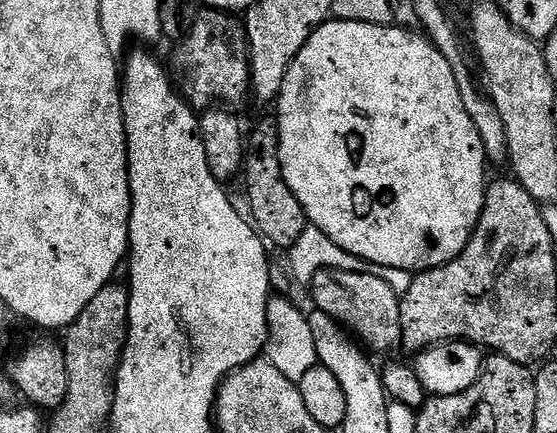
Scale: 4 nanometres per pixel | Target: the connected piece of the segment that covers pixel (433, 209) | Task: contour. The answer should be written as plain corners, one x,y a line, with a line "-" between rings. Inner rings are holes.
327,20
312,32
308,44
304,44
296,60
292,60
288,76
284,76
282,90
276,99
277,106
280,164
284,180
288,188
292,188
292,196
300,200
300,208
304,208
307,223
324,232
324,236
328,236
332,244
344,248
344,252
365,262
411,272
431,270
448,264
468,244
484,208
484,196
488,185
488,159
484,152
484,144
480,140
480,132
476,132
476,124
472,124
468,112
464,112
464,100
460,100
456,76
446,57
433,46
429,38
397,24
377,26
363,22

